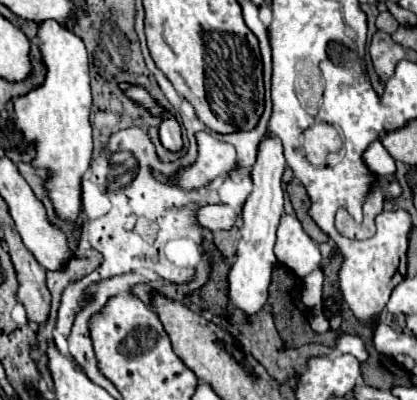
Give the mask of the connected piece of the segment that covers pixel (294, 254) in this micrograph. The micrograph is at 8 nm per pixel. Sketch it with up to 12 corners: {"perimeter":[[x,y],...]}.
{"perimeter":[[283,215],[275,255],[299,277],[321,269],[319,245]]}

